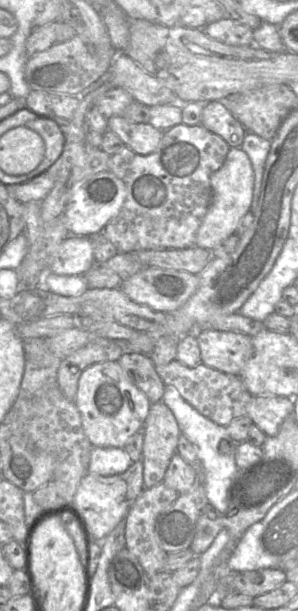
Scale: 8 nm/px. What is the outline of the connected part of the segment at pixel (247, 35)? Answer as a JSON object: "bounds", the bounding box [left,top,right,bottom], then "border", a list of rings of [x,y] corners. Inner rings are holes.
{"bounds":[203,16,253,45],"border":[[[227,16],[205,25],[203,31],[208,37],[229,45],[253,45],[253,29]]]}

